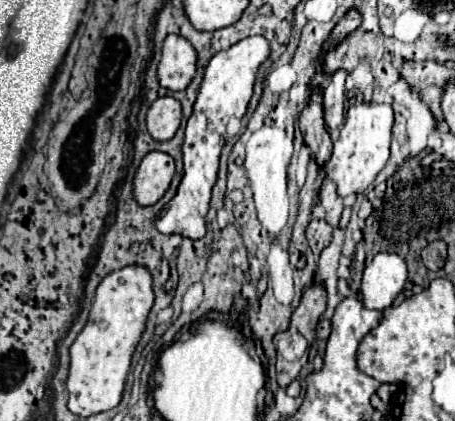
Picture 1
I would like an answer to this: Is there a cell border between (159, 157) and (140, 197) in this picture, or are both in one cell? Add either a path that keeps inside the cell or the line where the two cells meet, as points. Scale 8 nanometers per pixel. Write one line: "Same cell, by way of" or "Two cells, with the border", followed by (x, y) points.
Same cell, by way of (149, 173)

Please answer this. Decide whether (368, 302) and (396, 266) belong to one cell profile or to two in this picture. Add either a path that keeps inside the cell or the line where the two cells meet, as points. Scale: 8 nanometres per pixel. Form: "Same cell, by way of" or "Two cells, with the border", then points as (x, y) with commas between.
Same cell, by way of (377, 283)

